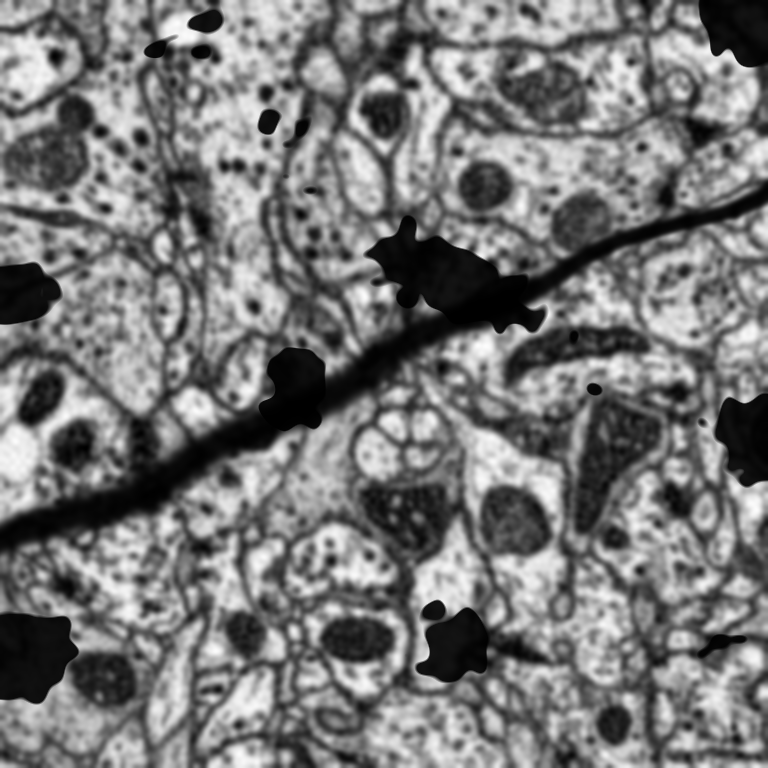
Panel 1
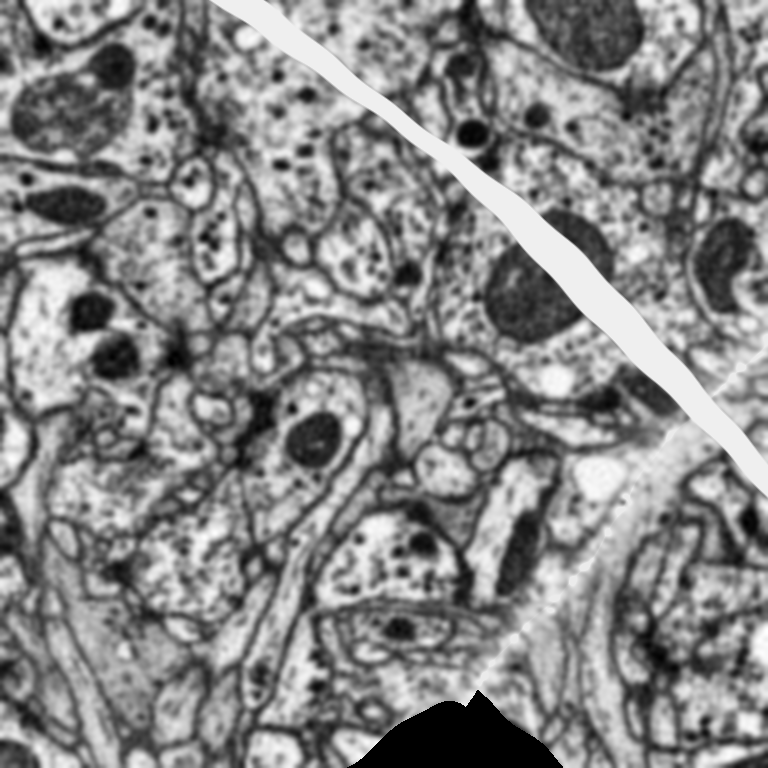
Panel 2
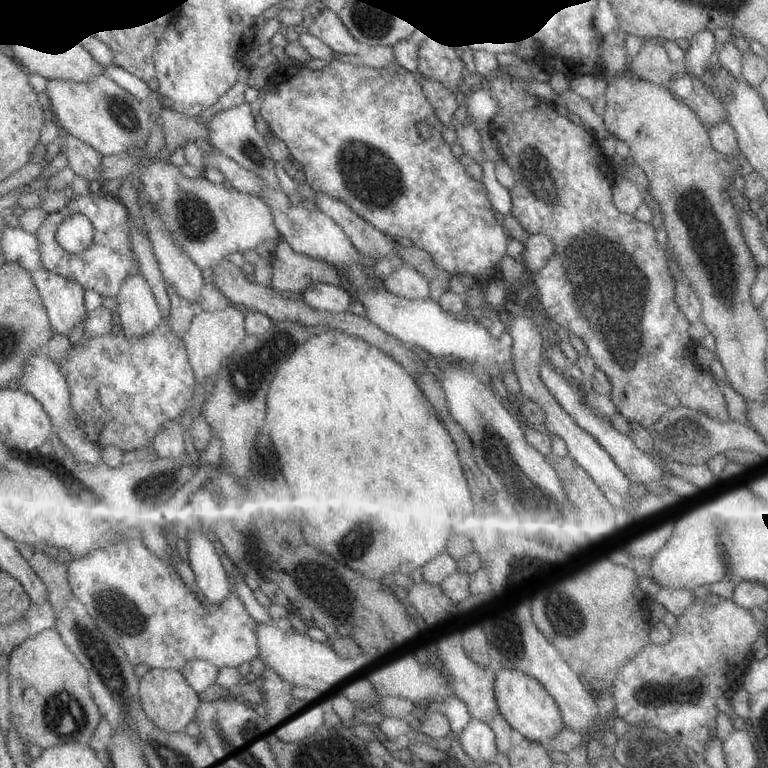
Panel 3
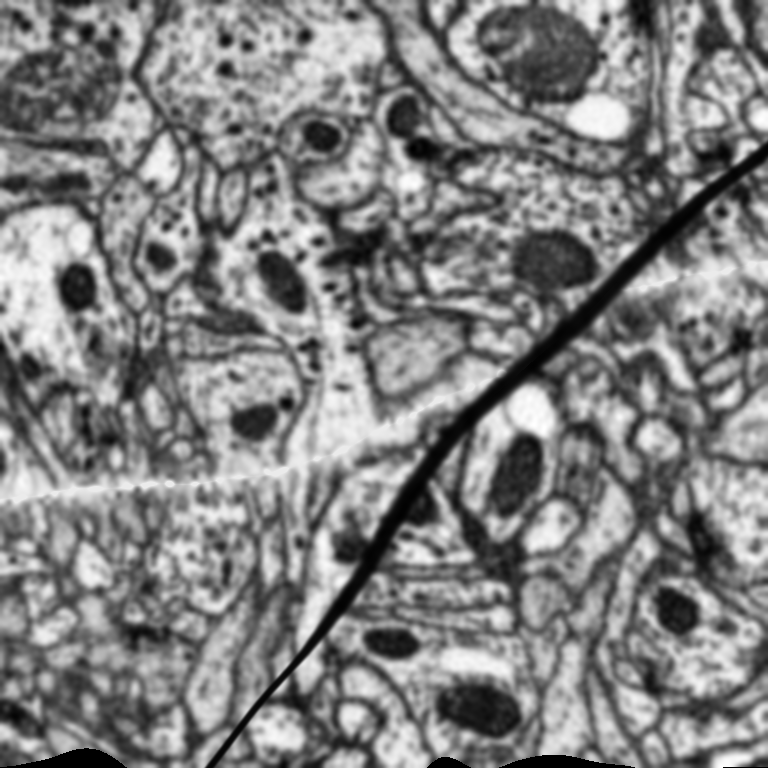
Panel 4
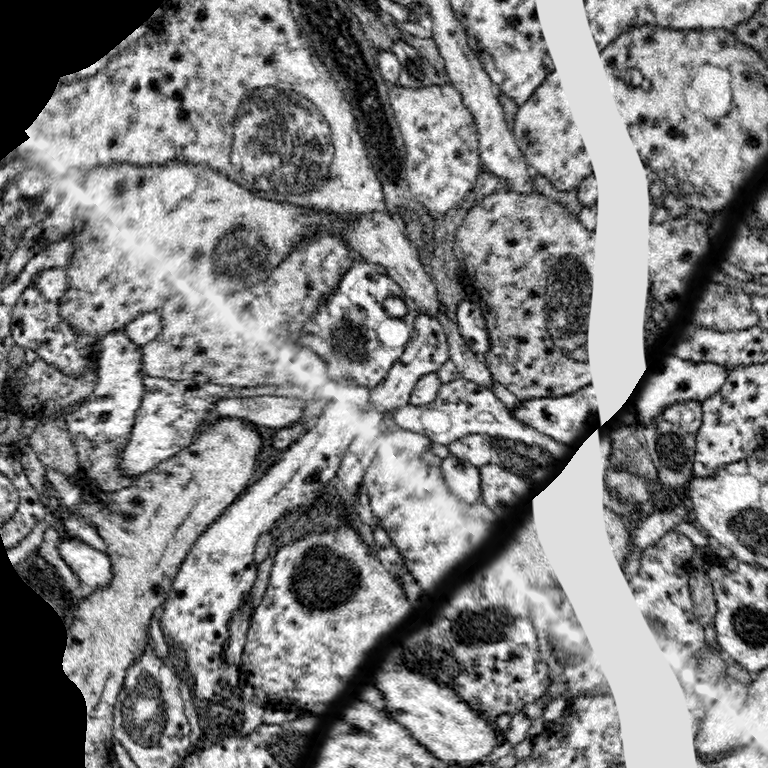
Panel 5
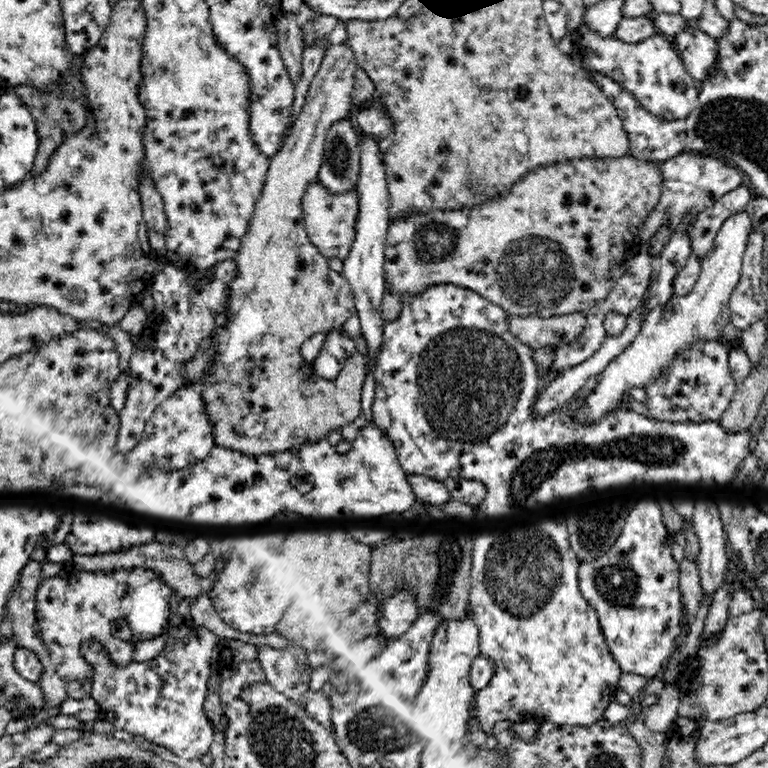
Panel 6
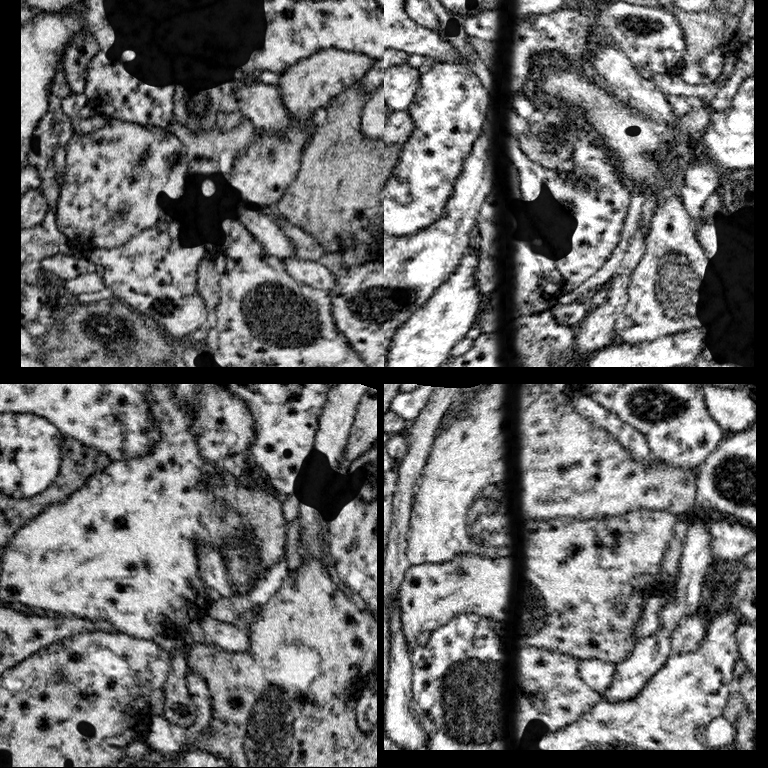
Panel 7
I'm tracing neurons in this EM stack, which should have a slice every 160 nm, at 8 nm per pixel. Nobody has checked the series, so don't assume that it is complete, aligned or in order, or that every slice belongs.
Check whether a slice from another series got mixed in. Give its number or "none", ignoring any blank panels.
3

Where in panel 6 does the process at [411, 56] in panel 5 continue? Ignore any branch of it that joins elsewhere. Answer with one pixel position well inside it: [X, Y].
[342, 165]

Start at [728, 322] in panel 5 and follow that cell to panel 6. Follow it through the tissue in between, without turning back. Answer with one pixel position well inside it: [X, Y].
[285, 290]

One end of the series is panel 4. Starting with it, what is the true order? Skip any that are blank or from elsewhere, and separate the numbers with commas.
4, 2, 1, 6, 7, 5

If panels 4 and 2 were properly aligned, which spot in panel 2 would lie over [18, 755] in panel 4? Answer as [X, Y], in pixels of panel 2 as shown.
[14, 748]

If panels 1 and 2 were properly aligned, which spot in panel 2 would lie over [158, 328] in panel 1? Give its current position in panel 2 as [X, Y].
[197, 261]

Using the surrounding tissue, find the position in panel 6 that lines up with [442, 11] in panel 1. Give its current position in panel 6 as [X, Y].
[375, 73]

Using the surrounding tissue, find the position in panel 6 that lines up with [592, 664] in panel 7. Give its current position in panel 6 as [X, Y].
[616, 317]

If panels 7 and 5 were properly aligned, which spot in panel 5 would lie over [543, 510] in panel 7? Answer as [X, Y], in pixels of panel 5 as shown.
[193, 140]

